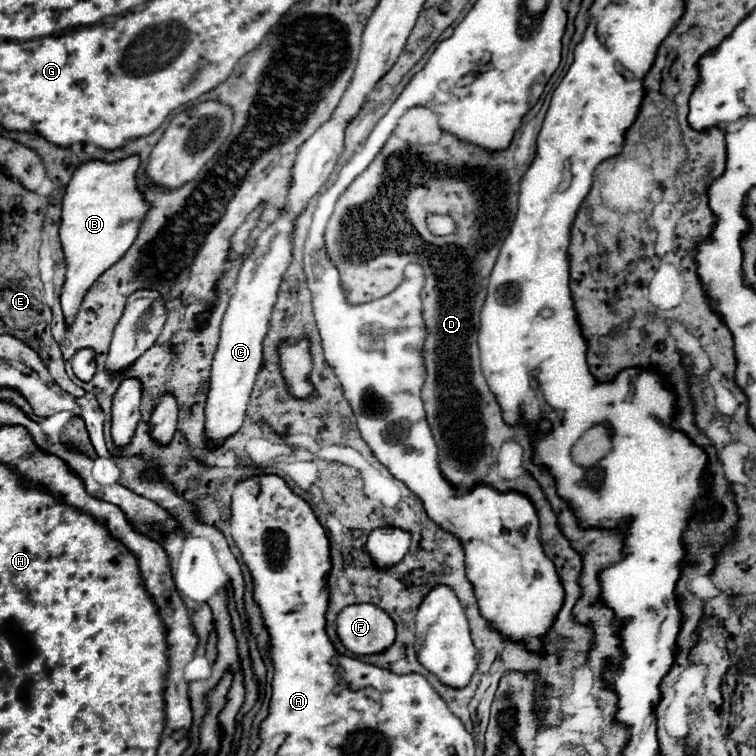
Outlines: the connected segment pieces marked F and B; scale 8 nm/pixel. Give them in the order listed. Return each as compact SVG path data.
M360 603L340 611L338 635L354 655L372 655L386 651L394 643L396 625L384 609Z
M130 155L114 163L86 161L80 163L66 187L60 221L60 241L66 255L66 283L62 287L60 301L68 325L74 321L88 287L92 287L92 283L106 269L116 265L132 247L140 225L152 207L136 187L138 167L138 155Z

